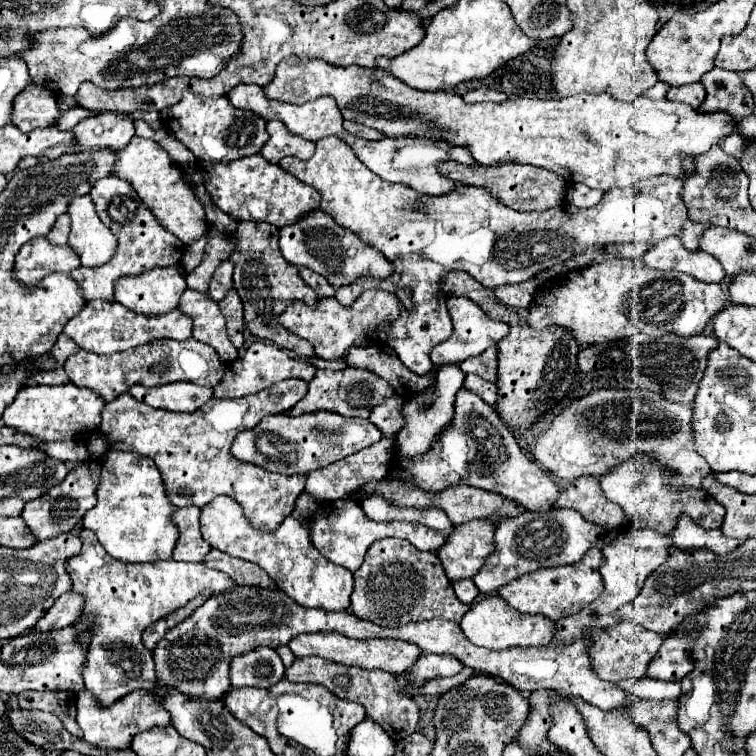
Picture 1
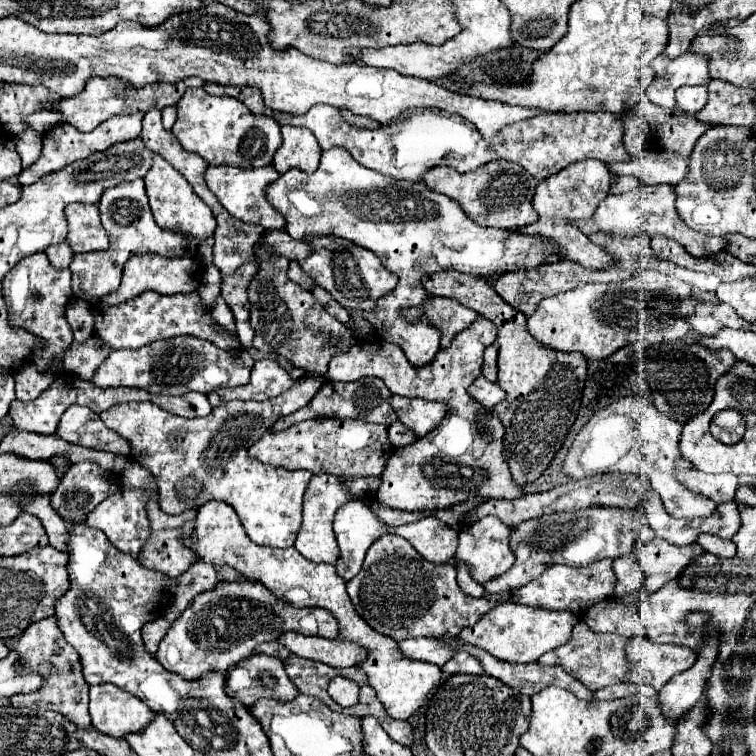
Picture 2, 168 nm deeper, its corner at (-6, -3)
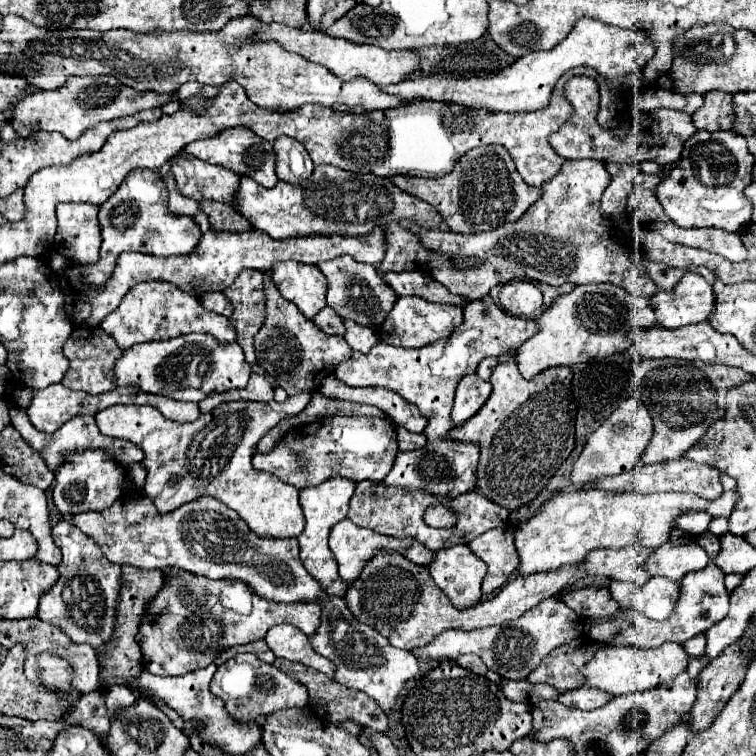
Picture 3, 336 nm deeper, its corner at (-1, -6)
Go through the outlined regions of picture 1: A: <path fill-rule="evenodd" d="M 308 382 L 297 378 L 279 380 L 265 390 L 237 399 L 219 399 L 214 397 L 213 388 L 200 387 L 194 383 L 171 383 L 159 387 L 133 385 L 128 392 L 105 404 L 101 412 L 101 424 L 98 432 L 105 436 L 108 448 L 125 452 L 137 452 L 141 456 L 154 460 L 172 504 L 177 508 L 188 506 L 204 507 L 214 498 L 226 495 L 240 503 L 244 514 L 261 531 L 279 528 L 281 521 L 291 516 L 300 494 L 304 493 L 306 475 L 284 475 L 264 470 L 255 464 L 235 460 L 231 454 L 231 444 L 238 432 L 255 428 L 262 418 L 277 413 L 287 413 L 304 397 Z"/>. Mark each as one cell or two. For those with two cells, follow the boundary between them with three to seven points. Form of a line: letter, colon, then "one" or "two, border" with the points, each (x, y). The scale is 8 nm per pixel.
A: two, border (128, 393), (131, 393), (147, 405), (176, 411), (193, 411), (212, 397), (214, 398)

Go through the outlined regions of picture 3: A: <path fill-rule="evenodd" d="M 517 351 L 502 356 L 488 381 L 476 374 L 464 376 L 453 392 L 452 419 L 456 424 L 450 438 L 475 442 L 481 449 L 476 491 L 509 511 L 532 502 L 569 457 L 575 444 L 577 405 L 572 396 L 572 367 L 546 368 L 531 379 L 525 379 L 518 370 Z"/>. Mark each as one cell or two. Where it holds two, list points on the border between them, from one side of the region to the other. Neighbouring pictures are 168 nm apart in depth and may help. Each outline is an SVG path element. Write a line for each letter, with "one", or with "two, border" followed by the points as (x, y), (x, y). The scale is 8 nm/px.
A: two, border (488, 381), (491, 385), (488, 398), (470, 418), (456, 426)

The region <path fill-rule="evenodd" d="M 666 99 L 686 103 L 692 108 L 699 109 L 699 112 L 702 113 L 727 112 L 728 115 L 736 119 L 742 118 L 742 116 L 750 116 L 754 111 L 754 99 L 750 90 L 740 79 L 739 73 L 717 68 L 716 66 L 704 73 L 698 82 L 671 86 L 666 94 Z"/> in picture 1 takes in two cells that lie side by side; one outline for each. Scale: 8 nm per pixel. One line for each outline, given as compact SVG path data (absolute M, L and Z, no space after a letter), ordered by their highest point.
M713 66L699 80L705 89L705 99L699 112L727 112L736 119L750 116L754 111L754 99L737 72Z
M700 81L693 84L671 86L666 94L666 99L686 103L692 108L700 109L700 105L705 99L705 89Z

